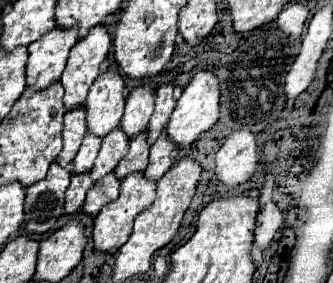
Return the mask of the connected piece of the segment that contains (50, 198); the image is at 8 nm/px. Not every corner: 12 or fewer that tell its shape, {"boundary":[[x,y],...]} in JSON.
{"boundary":[[53,163],[25,189],[27,233],[49,233],[65,215],[71,171]]}

